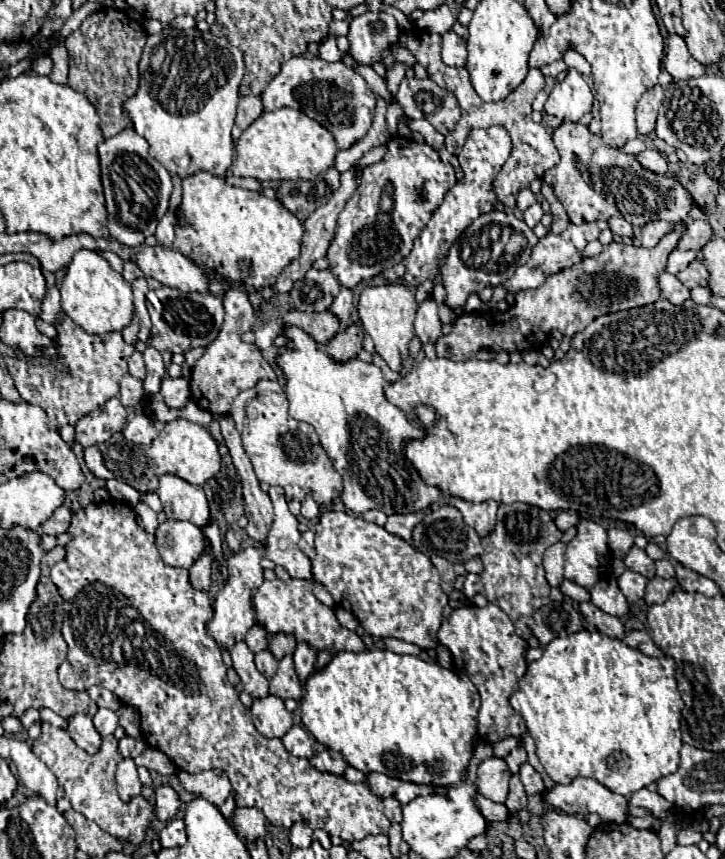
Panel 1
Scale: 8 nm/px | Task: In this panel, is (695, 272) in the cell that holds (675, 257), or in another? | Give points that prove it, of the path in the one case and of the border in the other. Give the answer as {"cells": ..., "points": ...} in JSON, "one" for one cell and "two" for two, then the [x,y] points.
{"cells":"two","points":[[676,275],[681,270],[685,270],[693,260],[699,258]]}

